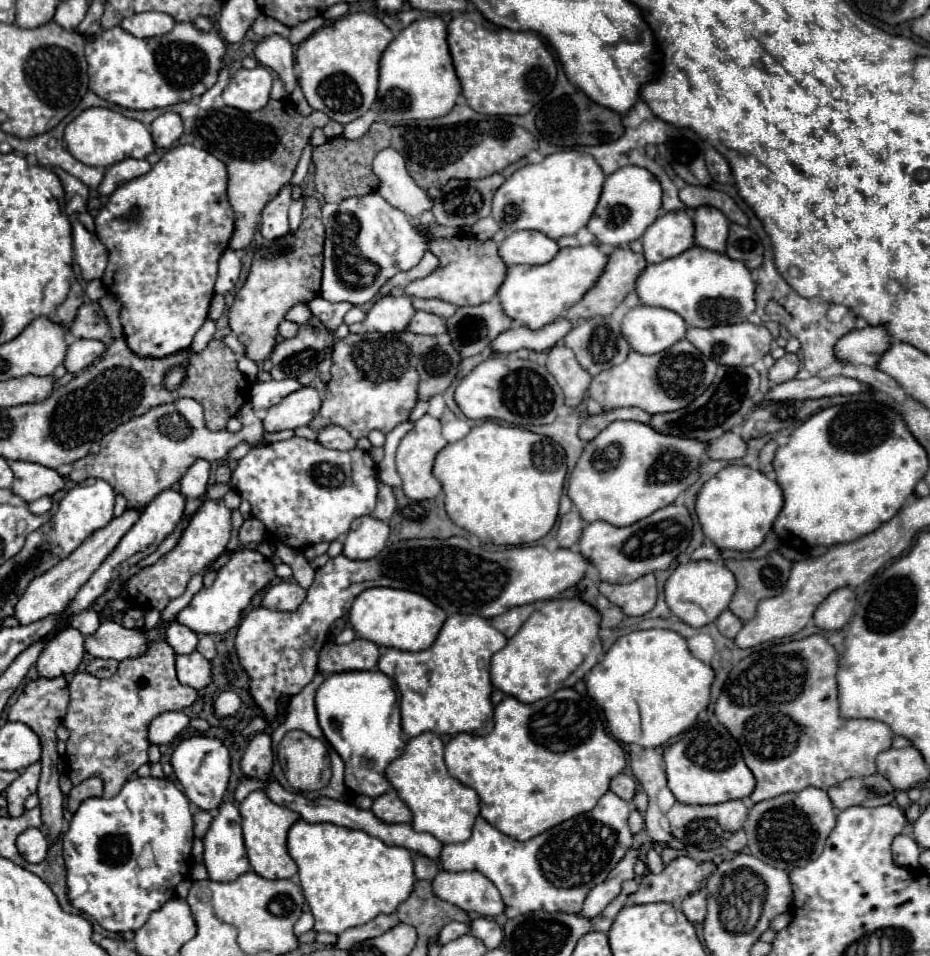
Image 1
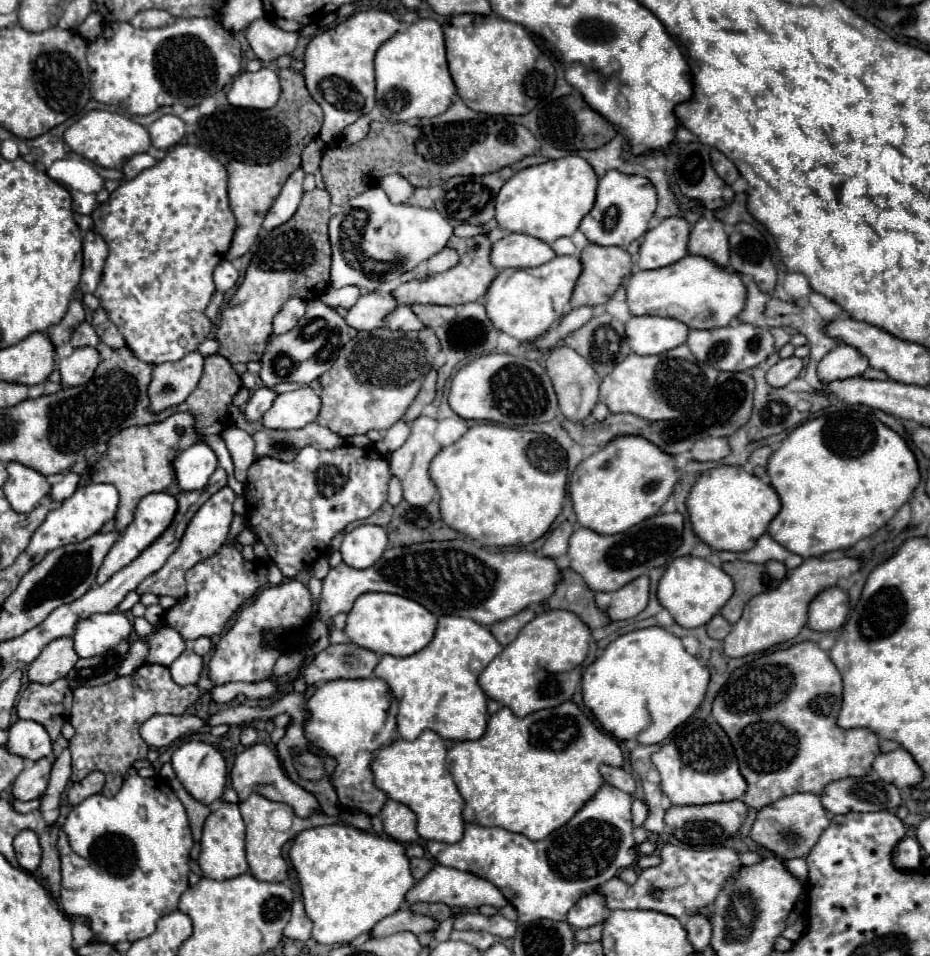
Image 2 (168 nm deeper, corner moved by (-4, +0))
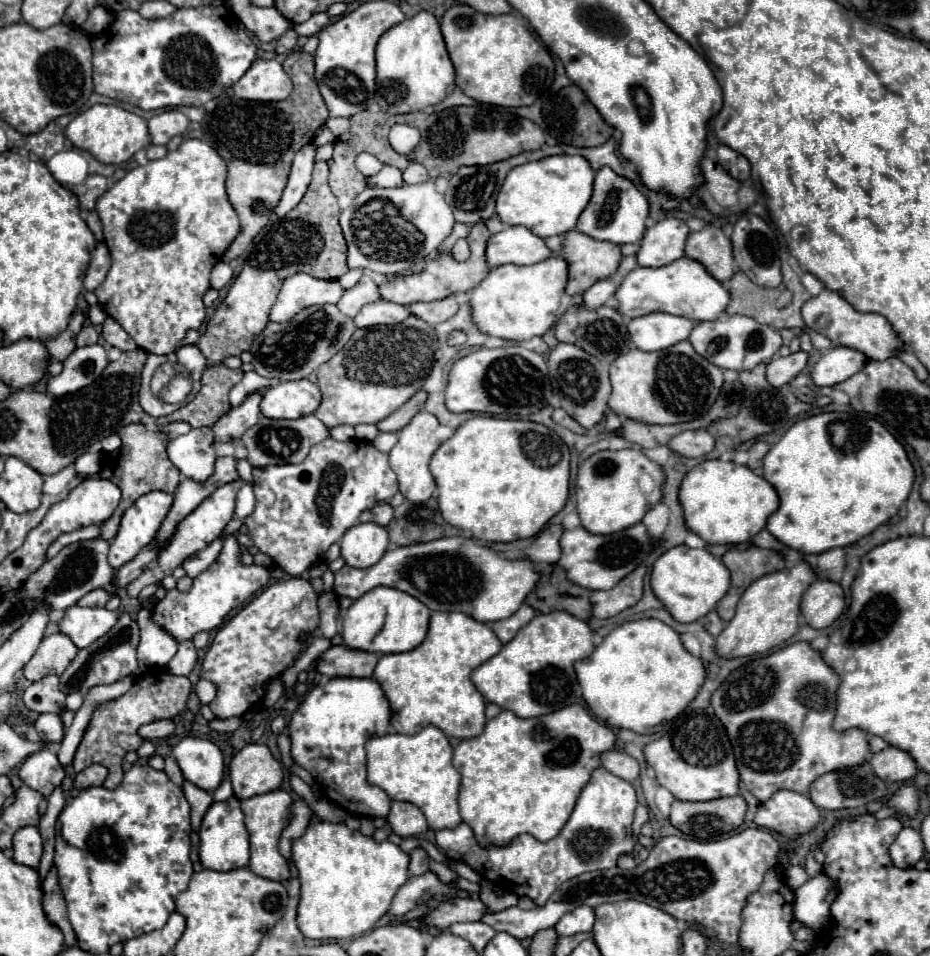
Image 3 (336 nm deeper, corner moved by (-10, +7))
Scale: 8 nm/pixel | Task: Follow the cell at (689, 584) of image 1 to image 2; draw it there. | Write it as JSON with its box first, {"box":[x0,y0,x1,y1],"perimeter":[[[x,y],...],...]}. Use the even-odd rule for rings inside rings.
{"box":[658,555,734,627],"perimeter":[[[686,555],[674,559],[664,571],[658,585],[658,601],[662,607],[670,611],[678,625],[700,627],[706,625],[716,613],[720,613],[728,597],[732,597],[732,589],[734,589],[732,579],[728,577],[728,573],[722,571],[722,567],[716,567],[706,559]]]}

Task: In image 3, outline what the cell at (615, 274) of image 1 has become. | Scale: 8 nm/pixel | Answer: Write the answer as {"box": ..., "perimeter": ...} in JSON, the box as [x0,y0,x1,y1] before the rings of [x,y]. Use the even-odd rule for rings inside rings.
{"box":[562,232,620,294],"perimeter":[[[566,232],[562,238],[562,256],[568,264],[566,294],[584,294],[594,282],[610,278],[620,260],[620,246],[594,240],[582,232]]]}

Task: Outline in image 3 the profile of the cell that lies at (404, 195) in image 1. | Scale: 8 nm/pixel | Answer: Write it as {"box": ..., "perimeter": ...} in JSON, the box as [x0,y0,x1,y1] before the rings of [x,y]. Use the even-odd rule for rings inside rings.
{"box":[366,166,404,188],"perimeter":[[[384,166],[378,174],[374,174],[374,178],[368,178],[366,182],[368,186],[378,186],[378,188],[396,188],[404,184],[402,172],[394,166]]]}

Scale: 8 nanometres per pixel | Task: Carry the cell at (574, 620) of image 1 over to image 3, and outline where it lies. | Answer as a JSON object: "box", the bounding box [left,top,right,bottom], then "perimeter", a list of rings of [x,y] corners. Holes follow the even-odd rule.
{"box":[470,612,594,718],"perimeter":[[[566,612],[538,614],[508,644],[504,644],[502,650],[496,656],[492,656],[484,664],[480,664],[472,672],[470,680],[476,686],[476,690],[488,702],[500,706],[502,710],[514,712],[518,718],[536,718],[536,716],[550,714],[554,710],[566,708],[566,706],[570,706],[570,704],[576,702],[580,686],[578,686],[578,680],[576,680],[572,664],[576,660],[582,660],[582,658],[590,656],[592,650],[594,650],[592,630],[590,630],[590,626],[586,622],[574,618],[572,614],[566,614]]]}

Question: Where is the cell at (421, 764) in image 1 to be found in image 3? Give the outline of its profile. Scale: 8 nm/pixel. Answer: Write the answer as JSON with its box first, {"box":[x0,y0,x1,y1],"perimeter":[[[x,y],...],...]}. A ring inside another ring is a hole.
{"box":[366,726,462,830],"perimeter":[[[426,726],[414,736],[384,734],[366,742],[366,774],[372,786],[382,788],[392,800],[418,806],[432,830],[454,828],[462,822],[458,812],[460,772],[452,766],[452,746],[442,730]]]}

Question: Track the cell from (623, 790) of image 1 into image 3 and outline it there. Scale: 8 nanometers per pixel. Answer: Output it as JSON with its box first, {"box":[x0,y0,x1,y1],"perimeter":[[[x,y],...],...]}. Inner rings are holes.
{"box":[600,750,640,782],"perimeter":[[[608,750],[608,752],[604,752],[600,758],[602,758],[602,766],[604,766],[608,772],[612,772],[614,776],[620,776],[620,778],[624,778],[624,780],[628,780],[628,782],[634,782],[634,780],[638,778],[638,774],[640,774],[638,762],[636,762],[632,756],[624,754],[624,752]]]}

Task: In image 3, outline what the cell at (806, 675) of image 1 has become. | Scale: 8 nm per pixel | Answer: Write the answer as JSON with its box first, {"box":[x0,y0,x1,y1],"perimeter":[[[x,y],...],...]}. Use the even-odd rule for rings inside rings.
{"box":[710,642,870,802],"perimeter":[[[794,642],[764,658],[760,656],[740,666],[712,694],[710,704],[714,708],[714,714],[718,714],[720,722],[726,726],[726,734],[736,756],[740,780],[760,802],[766,802],[778,790],[794,790],[806,794],[810,784],[818,776],[838,768],[858,766],[870,754],[866,732],[858,728],[836,732],[832,728],[832,700],[836,700],[838,684],[838,674],[834,674],[834,670],[824,664],[820,652],[812,650],[808,642]]]}

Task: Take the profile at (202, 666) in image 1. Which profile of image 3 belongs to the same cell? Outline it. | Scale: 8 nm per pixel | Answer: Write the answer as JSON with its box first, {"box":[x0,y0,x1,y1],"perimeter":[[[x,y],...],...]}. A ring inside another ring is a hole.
{"box":[168,640,198,676],"perimeter":[[[190,640],[186,642],[180,642],[178,646],[178,652],[174,654],[174,658],[168,662],[168,672],[170,674],[176,674],[176,676],[188,676],[190,670],[194,668],[196,664],[196,658],[198,658],[198,652],[194,648],[194,644]]]}

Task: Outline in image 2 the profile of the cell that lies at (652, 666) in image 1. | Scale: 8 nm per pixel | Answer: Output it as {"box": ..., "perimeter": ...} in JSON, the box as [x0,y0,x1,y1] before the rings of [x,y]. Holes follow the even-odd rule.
{"box":[582,627,710,745],"perimeter":[[[662,627],[636,629],[632,633],[620,635],[604,649],[604,655],[600,659],[596,659],[592,665],[584,669],[582,677],[584,705],[592,709],[600,725],[620,741],[636,739],[638,743],[646,745],[661,743],[676,727],[680,727],[700,707],[706,695],[706,687],[710,683],[708,667],[684,649],[680,637],[672,635]]]}

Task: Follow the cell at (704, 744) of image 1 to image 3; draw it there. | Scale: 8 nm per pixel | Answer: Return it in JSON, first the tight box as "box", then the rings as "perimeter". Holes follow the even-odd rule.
{"box":[644,708,740,802],"perimeter":[[[688,708],[674,718],[668,730],[644,746],[644,758],[654,768],[660,786],[668,788],[678,800],[706,802],[738,794],[740,776],[736,770],[730,740],[722,722],[708,708]]]}

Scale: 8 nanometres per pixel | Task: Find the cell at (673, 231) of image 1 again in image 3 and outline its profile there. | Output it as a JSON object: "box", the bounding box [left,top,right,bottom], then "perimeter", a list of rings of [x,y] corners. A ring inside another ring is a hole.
{"box":[636,218,688,268],"perimeter":[[[678,218],[658,220],[646,230],[640,250],[636,252],[638,264],[644,268],[666,266],[684,256],[684,242],[688,236],[688,226]]]}

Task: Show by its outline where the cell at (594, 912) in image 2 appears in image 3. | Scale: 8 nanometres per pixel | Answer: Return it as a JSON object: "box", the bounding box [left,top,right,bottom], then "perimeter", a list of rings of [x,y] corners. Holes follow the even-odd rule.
{"box":[554,906,594,936],"perimeter":[[[578,906],[574,908],[572,912],[564,914],[558,924],[554,926],[556,934],[558,936],[574,936],[574,934],[580,934],[580,932],[590,932],[592,926],[594,926],[594,908],[590,906]]]}

